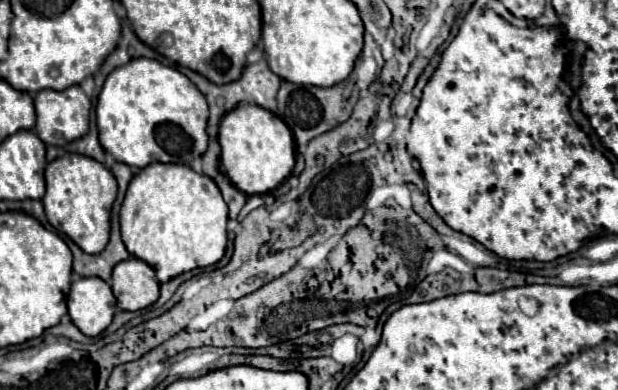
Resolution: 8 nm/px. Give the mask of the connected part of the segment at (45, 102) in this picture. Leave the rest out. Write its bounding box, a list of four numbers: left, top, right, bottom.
[34,85,90,147]

